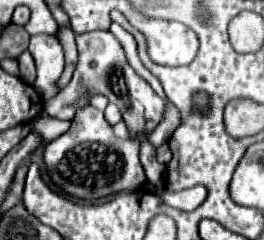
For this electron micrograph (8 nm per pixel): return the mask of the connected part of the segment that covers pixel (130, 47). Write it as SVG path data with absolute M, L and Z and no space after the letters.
M112 23L110 25L110 33L120 41L120 45L122 45L125 51L126 59L128 59L128 63L130 63L132 69L144 78L160 97L166 99L163 87L160 81L158 81L158 78L140 63L138 53L136 53L136 41L134 41L134 37L126 29L122 29L118 23Z

